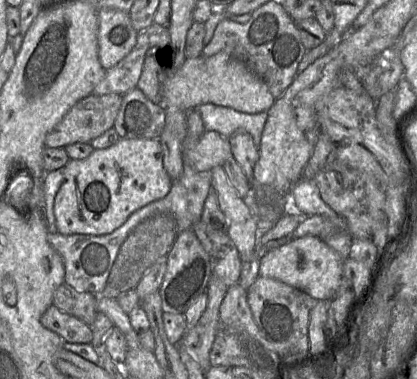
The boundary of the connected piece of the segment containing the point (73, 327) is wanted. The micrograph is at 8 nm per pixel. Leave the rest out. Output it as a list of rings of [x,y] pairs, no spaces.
[[[50,305],[41,316],[41,324],[55,332],[62,340],[76,344],[90,344],[93,331],[90,325]]]

